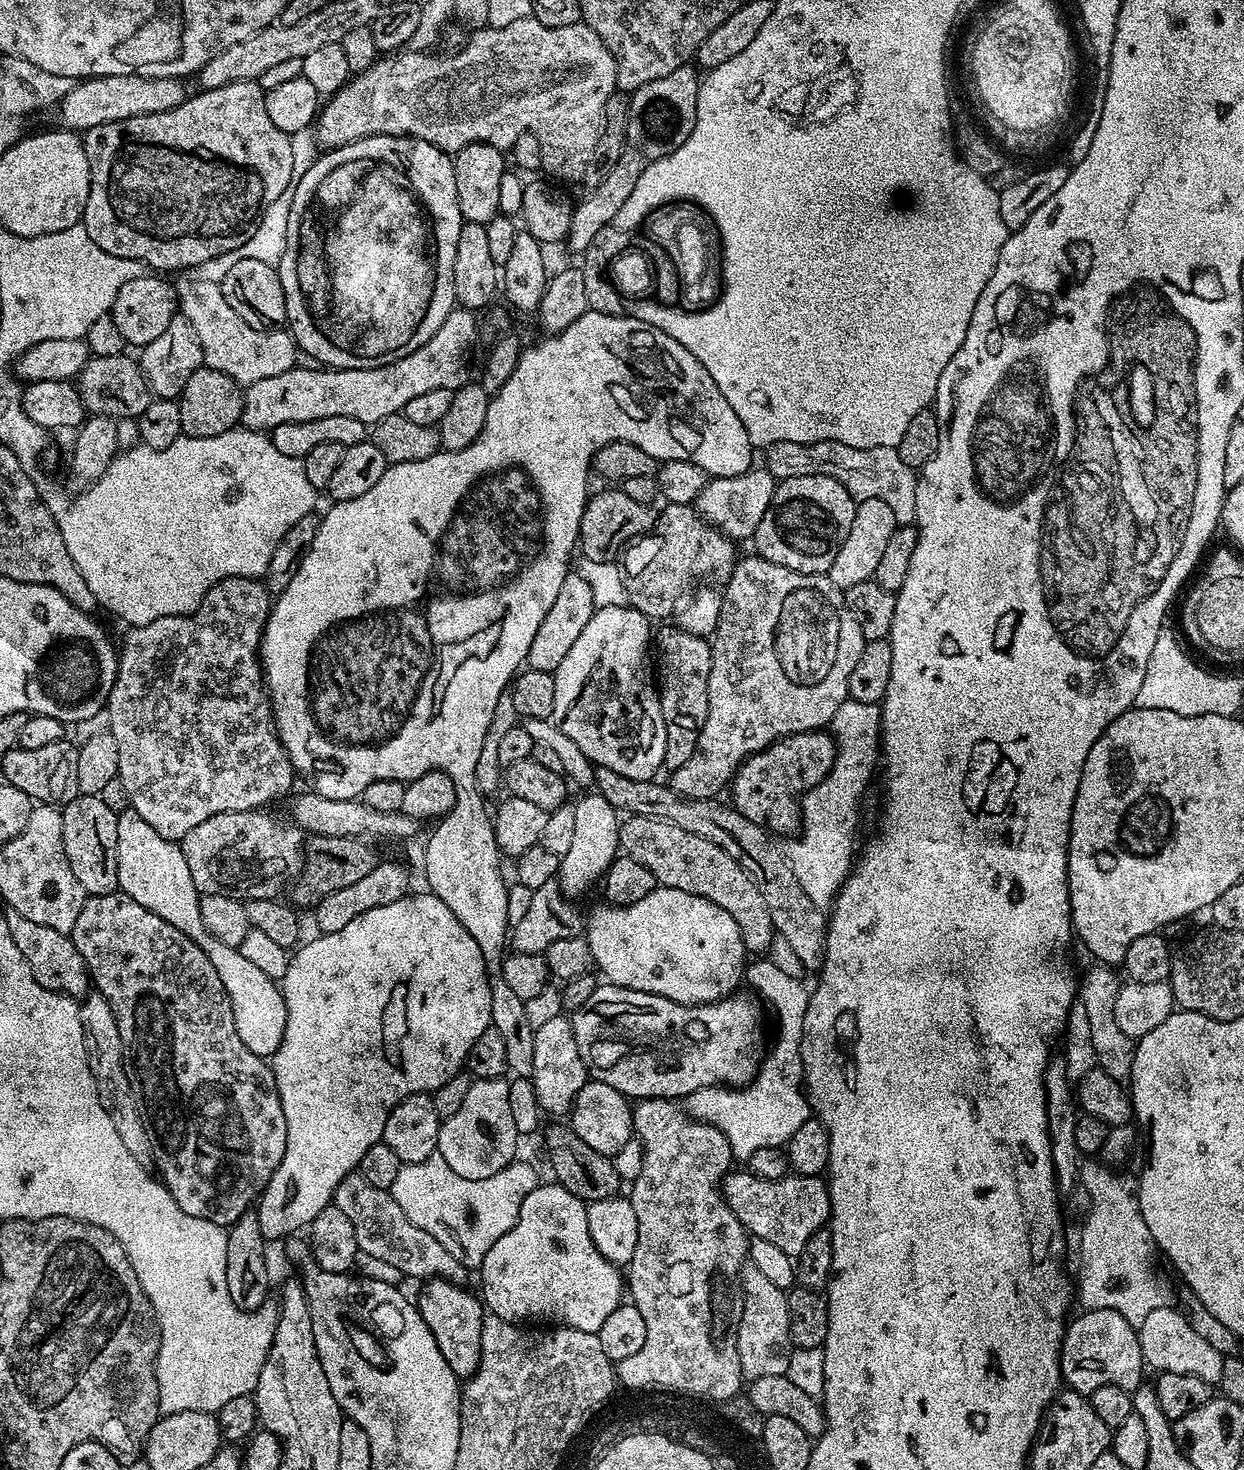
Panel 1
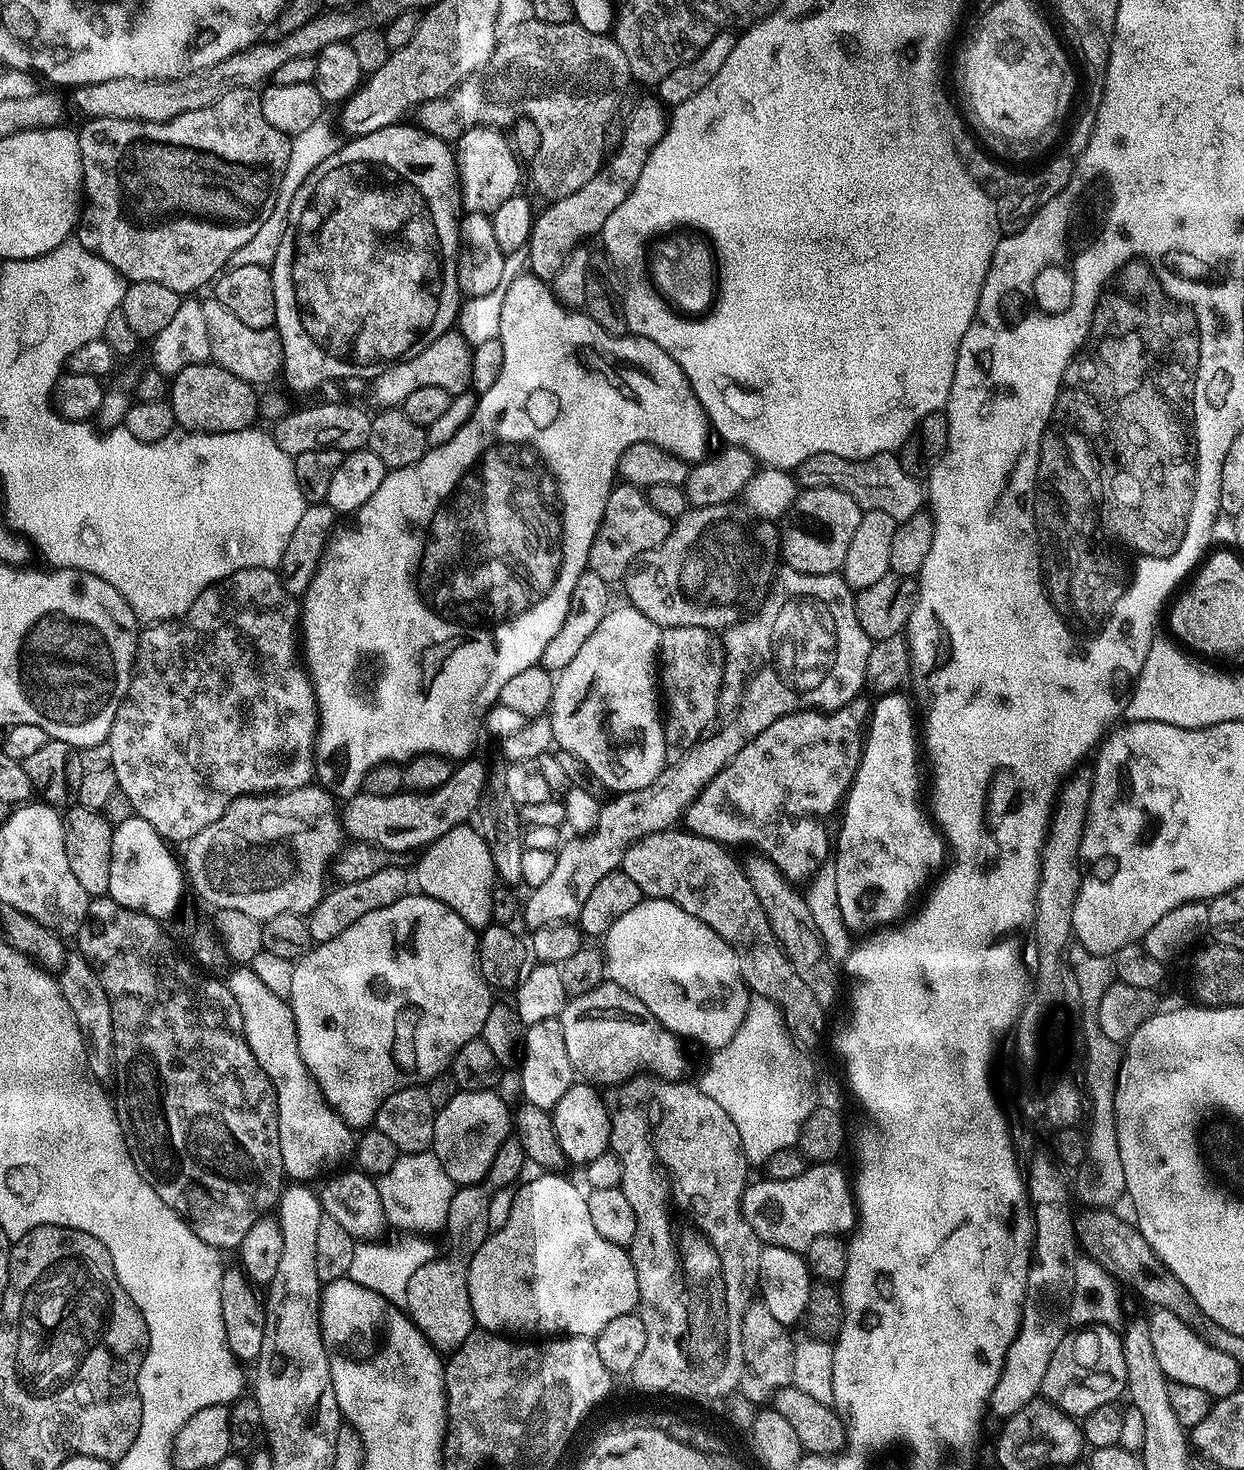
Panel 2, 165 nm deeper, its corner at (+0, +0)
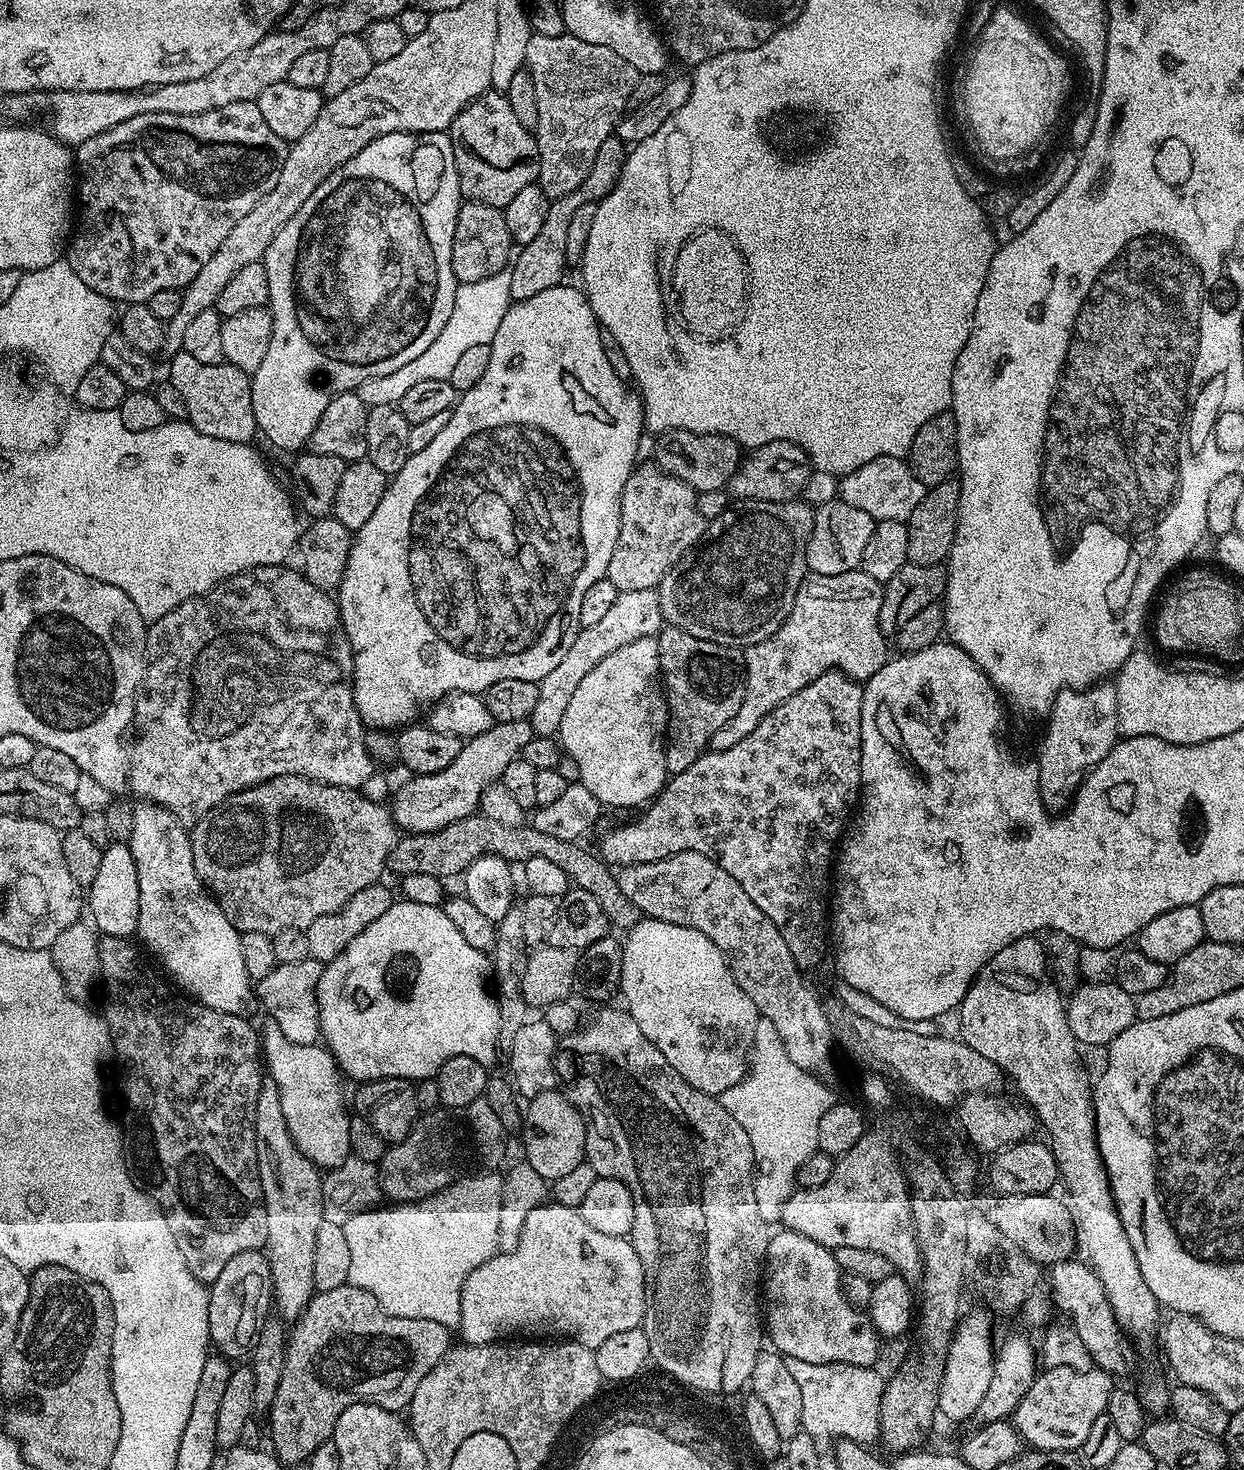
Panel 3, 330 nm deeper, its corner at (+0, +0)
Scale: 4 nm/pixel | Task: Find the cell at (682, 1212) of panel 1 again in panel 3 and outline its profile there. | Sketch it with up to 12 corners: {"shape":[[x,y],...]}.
{"shape":[[627,1010],[567,1037],[665,1377],[733,1394],[769,1221],[738,1118]]}

